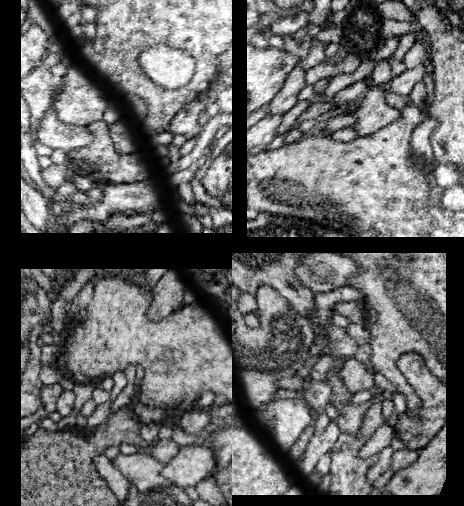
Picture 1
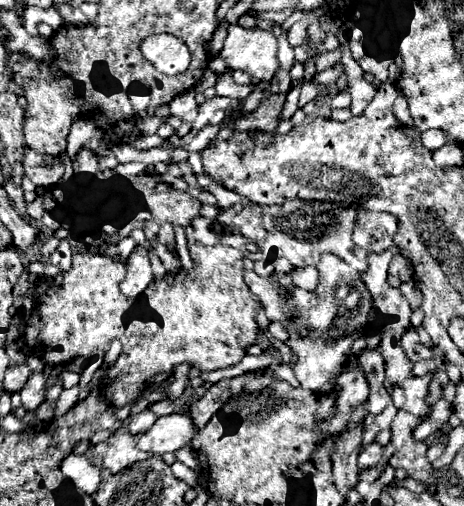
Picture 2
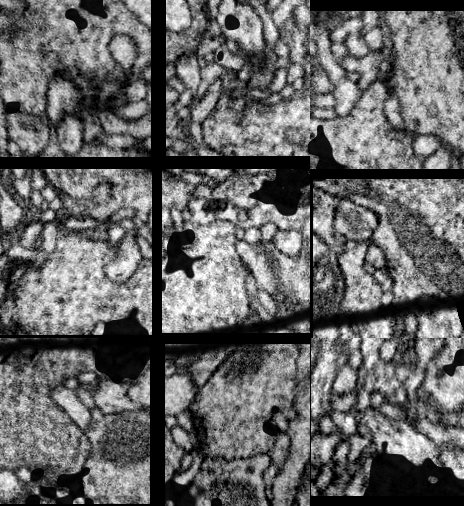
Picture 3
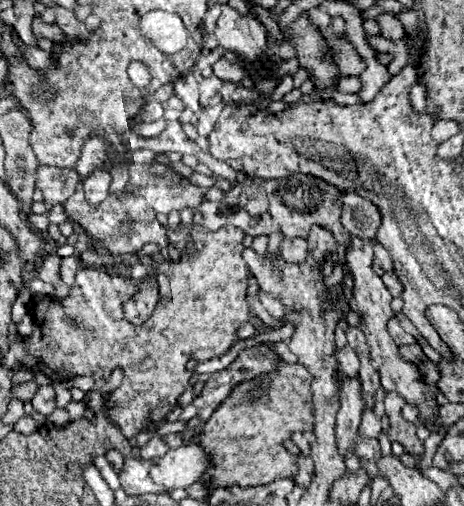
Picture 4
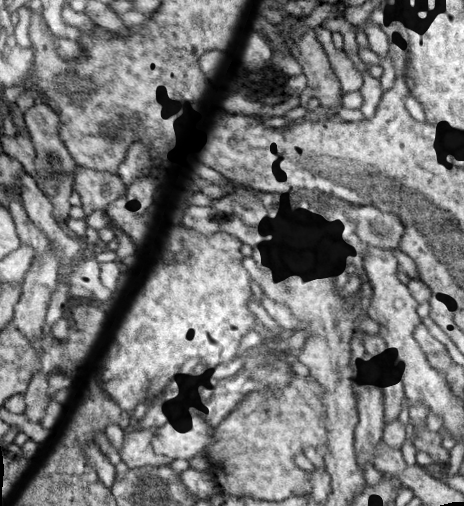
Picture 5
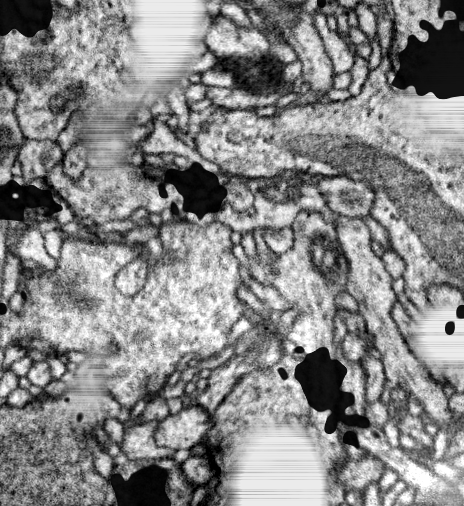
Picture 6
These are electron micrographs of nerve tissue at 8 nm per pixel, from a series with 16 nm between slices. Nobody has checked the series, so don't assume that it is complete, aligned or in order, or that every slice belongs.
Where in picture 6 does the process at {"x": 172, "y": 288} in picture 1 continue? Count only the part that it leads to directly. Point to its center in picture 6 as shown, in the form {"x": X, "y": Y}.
{"x": 130, "y": 281}

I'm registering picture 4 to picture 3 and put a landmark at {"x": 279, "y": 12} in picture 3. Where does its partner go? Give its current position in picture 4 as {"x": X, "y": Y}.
{"x": 285, "y": 15}

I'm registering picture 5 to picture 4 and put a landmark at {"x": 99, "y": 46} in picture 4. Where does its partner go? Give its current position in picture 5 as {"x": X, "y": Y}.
{"x": 144, "y": 46}

